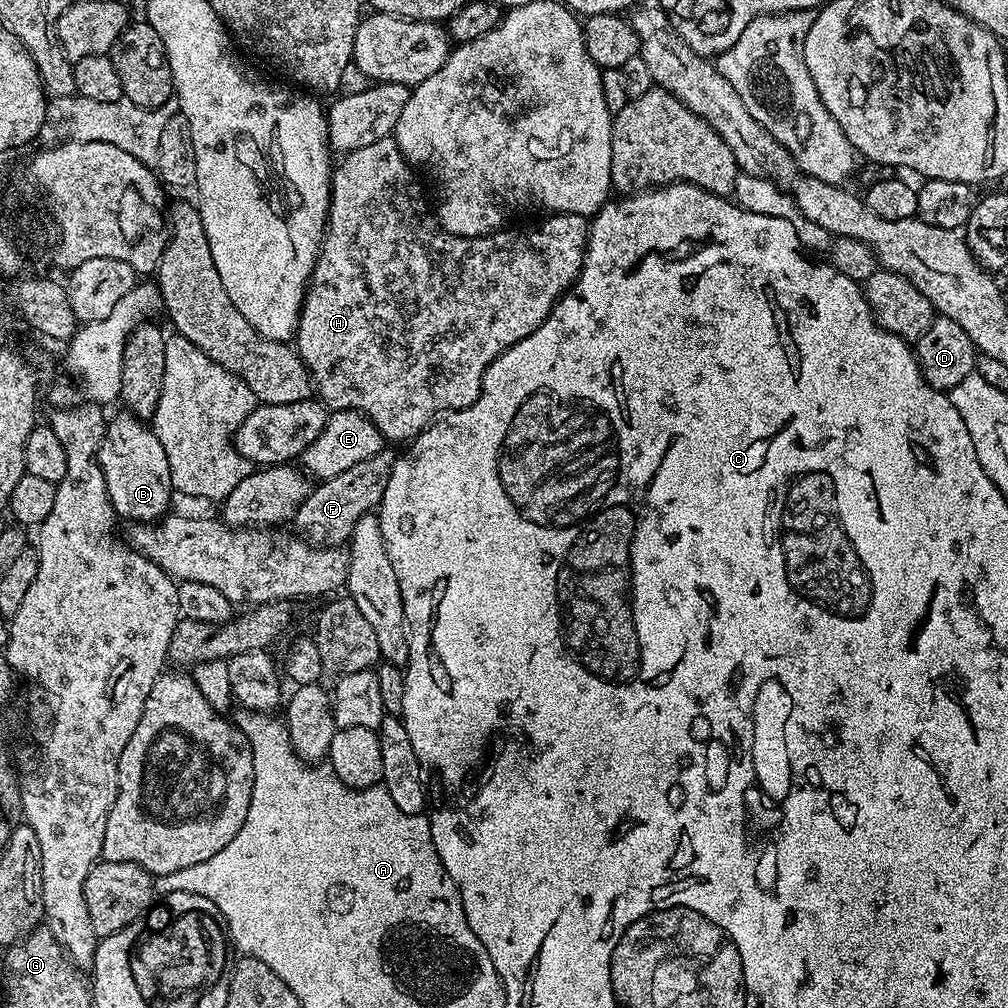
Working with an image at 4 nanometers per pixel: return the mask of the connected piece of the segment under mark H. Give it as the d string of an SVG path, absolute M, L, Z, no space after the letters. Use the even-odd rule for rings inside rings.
M392 136L382 138L378 142L370 142L370 146L362 146L362 150L354 150L343 157L344 160L332 169L332 193L330 194L330 210L328 225L324 228L324 241L320 243L320 253L308 287L304 290L304 305L300 311L300 321L296 327L294 347L299 352L302 362L312 376L314 392L329 409L353 408L364 416L369 416L376 429L383 434L385 441L404 440L411 442L416 435L424 431L437 418L457 412L459 408L468 408L480 397L482 378L494 362L510 346L522 342L550 314L550 310L560 297L576 283L584 265L584 252L588 249L589 221L582 216L569 212L552 214L541 224L532 224L529 228L501 227L487 236L455 236L445 232L439 220L430 211L430 204L424 201L424 192L416 181L417 173L405 160L400 148Z

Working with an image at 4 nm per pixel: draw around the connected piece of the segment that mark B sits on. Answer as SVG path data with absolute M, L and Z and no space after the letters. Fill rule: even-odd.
M120 410L102 432L98 459L106 478L108 504L118 515L125 516L125 521L155 522L169 511L168 503L174 497L170 462L166 462L162 442L158 442L156 433L145 421L127 410Z

